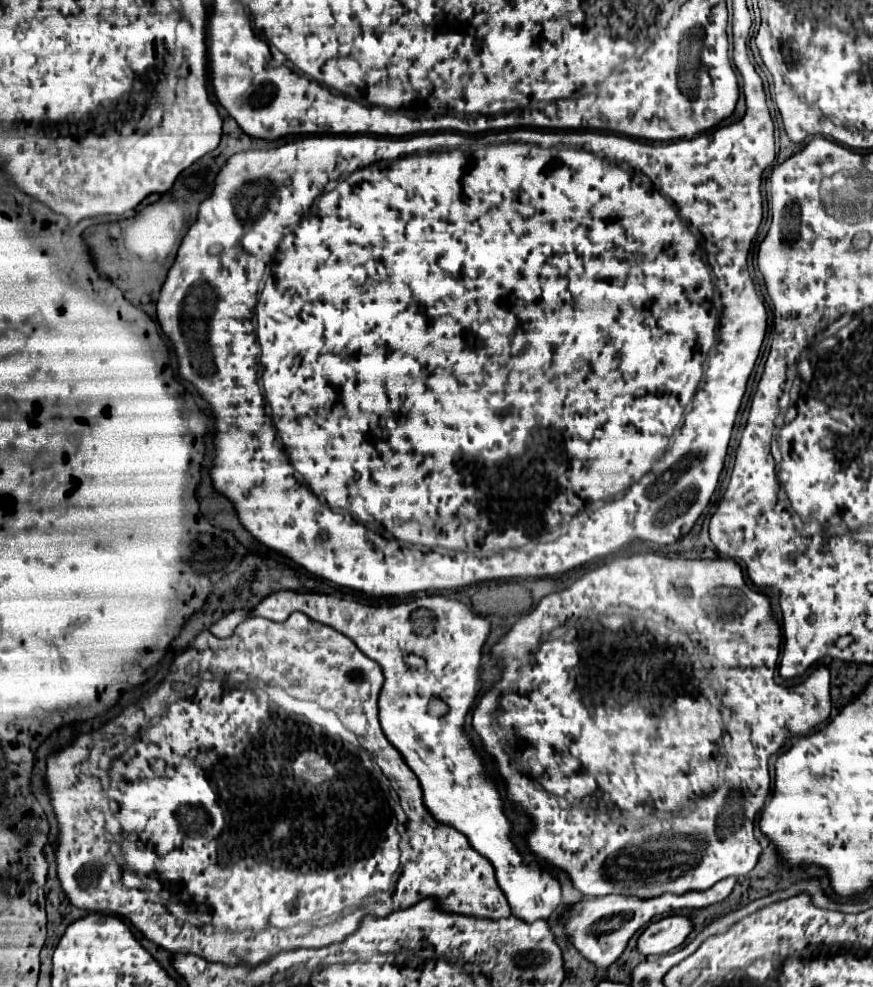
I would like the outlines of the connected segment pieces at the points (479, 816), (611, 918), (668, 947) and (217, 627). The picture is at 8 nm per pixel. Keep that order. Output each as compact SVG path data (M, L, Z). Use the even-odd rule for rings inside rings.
M285 590L267 596L255 610L255 616L263 616L267 620L285 622L293 612L303 612L311 620L327 624L337 632L351 638L357 648L375 660L385 674L385 684L379 694L379 722L387 736L387 740L399 750L405 764L417 776L419 786L423 790L423 804L431 812L431 816L447 826L459 830L481 856L485 856L497 874L497 882L511 906L511 912L525 920L535 922L549 918L551 912L561 904L561 884L559 880L537 862L527 862L521 850L517 850L513 842L513 826L503 812L503 798L497 788L497 780L487 772L485 760L475 750L473 740L465 734L465 718L475 702L475 696L481 688L481 660L483 660L483 646L491 632L491 622L479 614L475 614L469 606L455 599L443 595L428 595L415 598L410 602L391 604L385 599L380 604L367 604L357 602L351 593L335 591L326 594L308 591L303 592ZM415 608L427 608L437 614L435 618L435 632L431 636L417 636L411 630L409 614Z
M723 878L723 882L711 886L711 890L689 890L687 894L661 894L655 898L641 900L637 896L623 896L623 894L609 894L601 898L581 900L571 908L571 916L563 916L561 922L565 924L567 932L571 934L571 944L595 966L607 968L611 966L627 948L631 936L643 928L651 918L671 914L681 908L705 908L715 902L727 898L735 886L737 878Z
M671 914L657 922L651 922L649 928L639 936L637 948L643 956L669 954L671 950L683 946L691 930L693 930L693 922L689 916Z
M235 612L227 614L225 618L221 618L219 622L215 622L211 626L211 634L219 636L219 638L229 638L233 632L235 632L235 626L241 622L241 616L237 616Z

